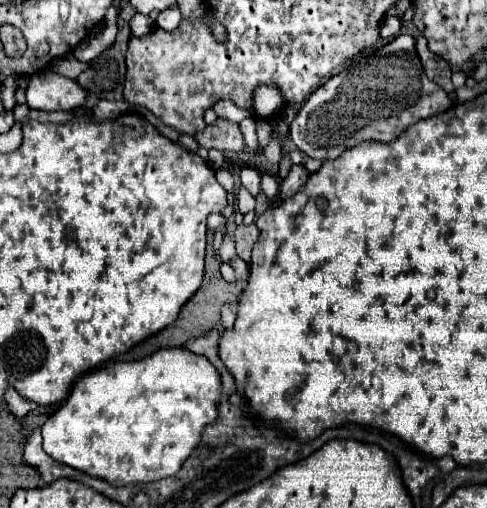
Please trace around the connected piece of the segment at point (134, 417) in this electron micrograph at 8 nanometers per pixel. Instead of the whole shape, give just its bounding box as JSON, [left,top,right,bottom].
[42,348,222,486]

